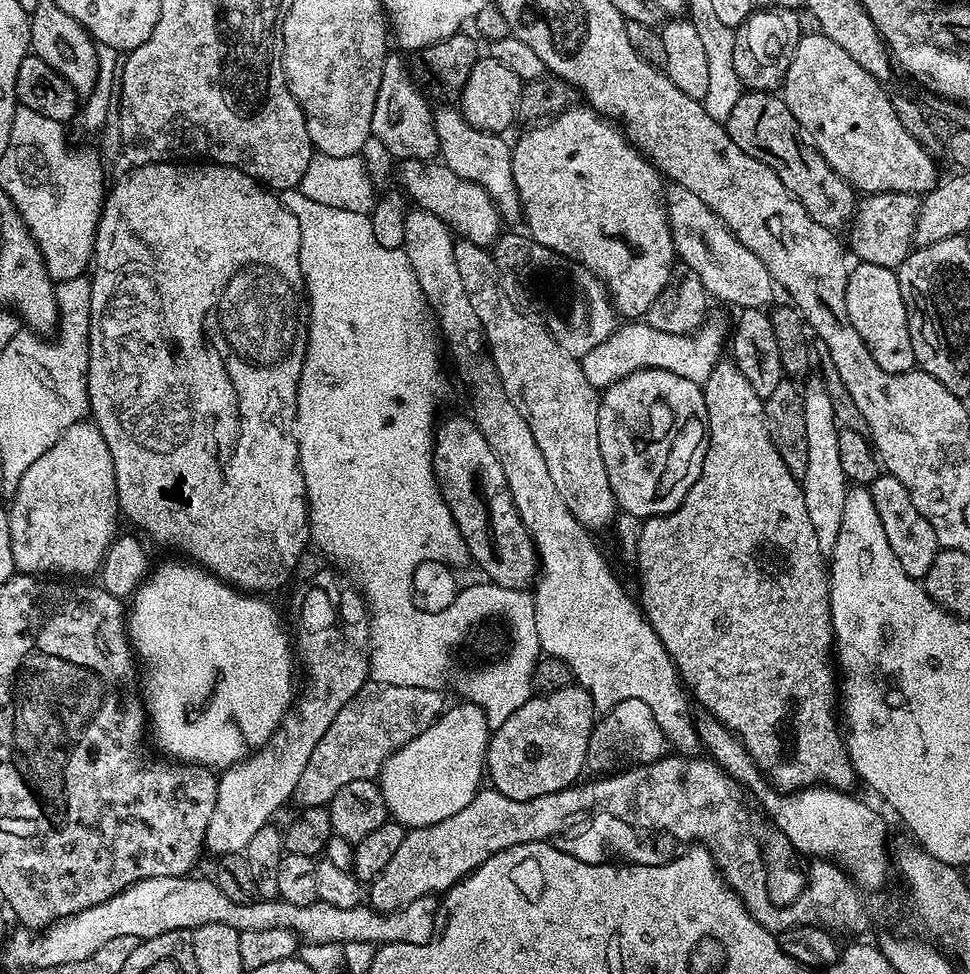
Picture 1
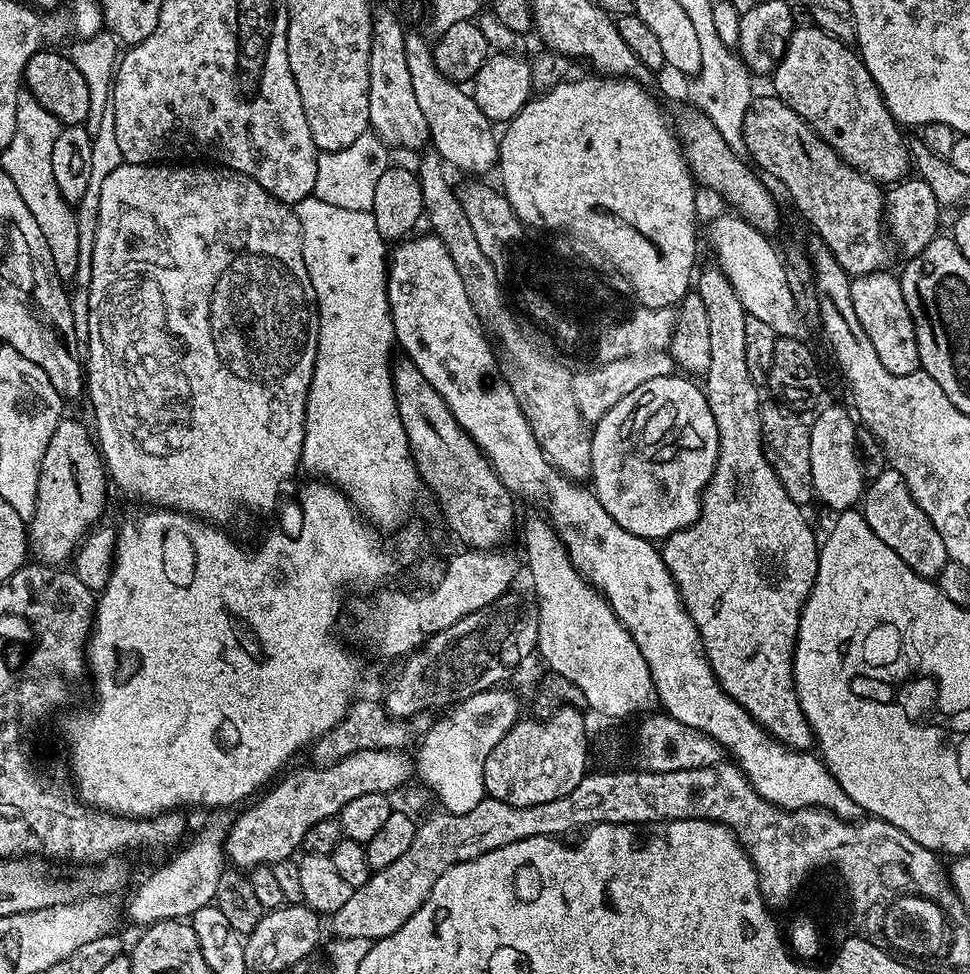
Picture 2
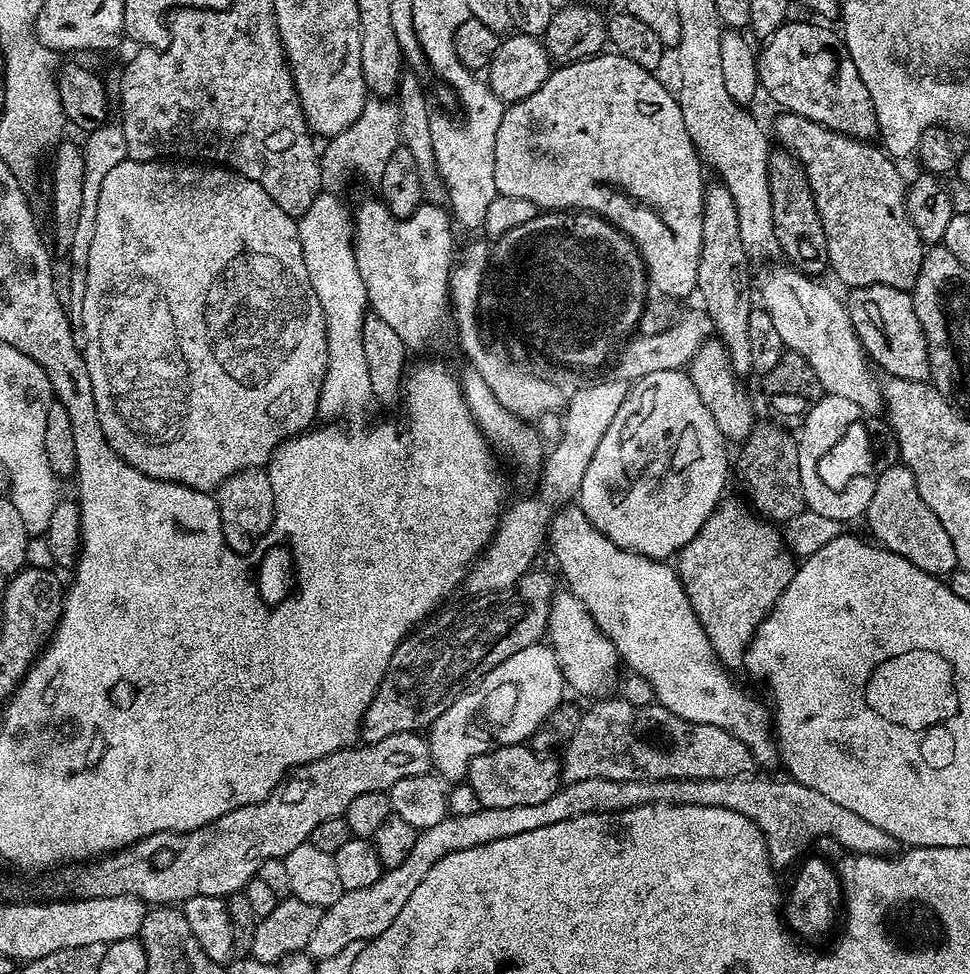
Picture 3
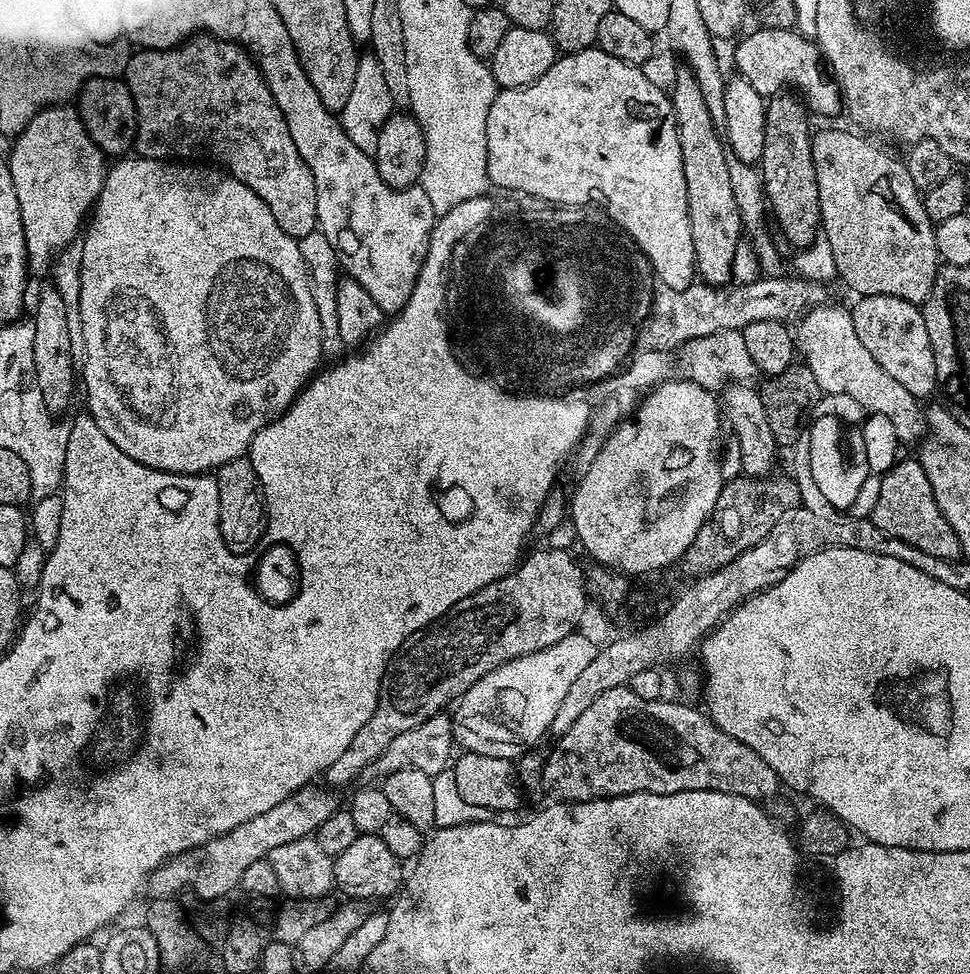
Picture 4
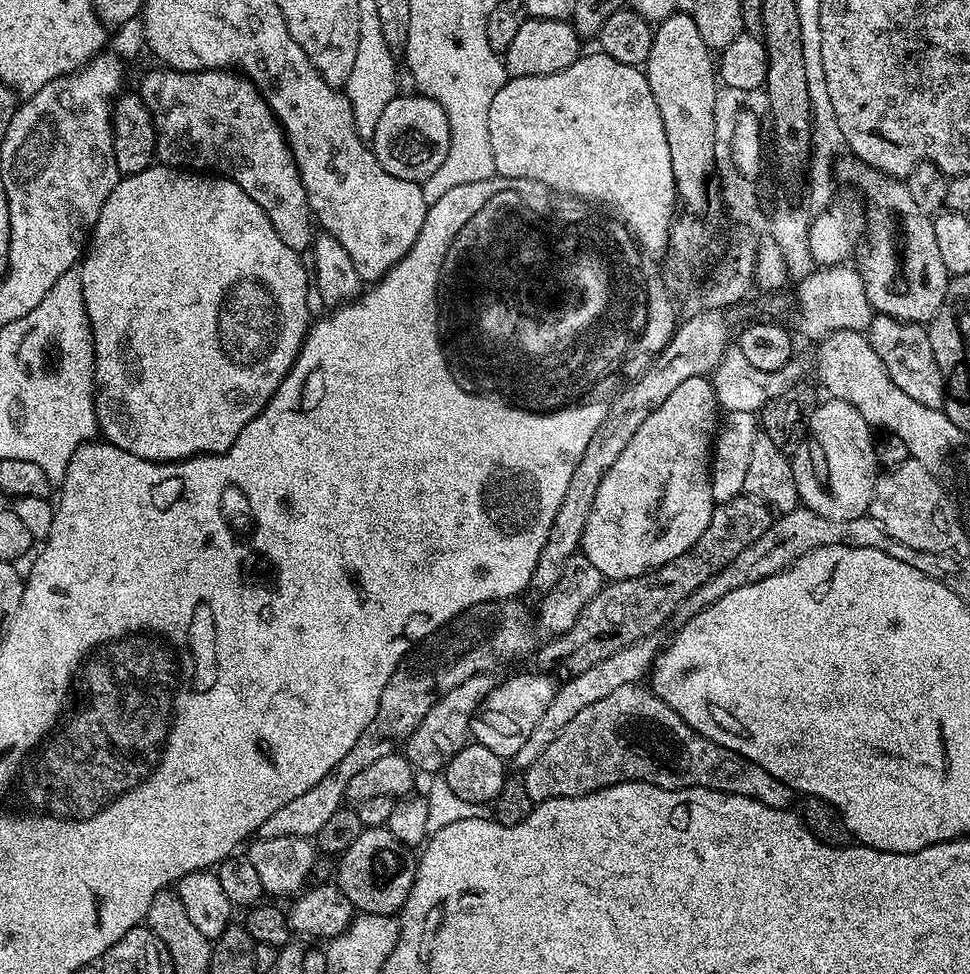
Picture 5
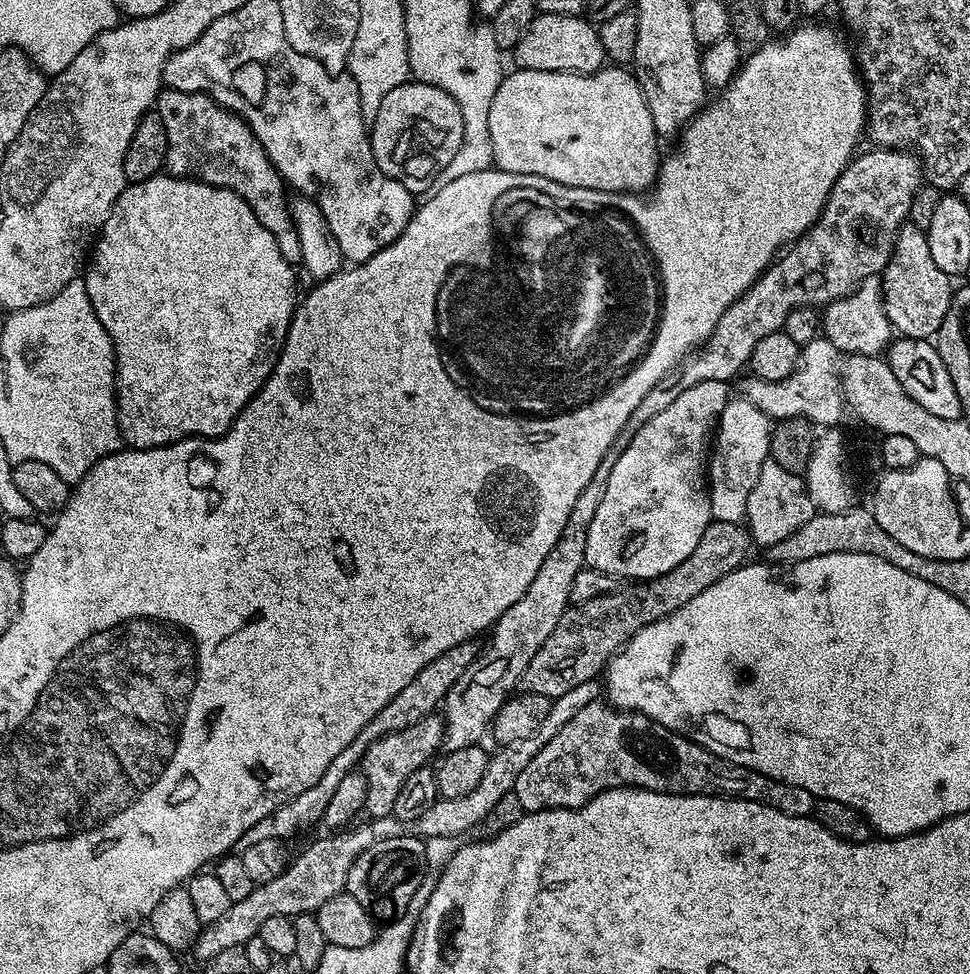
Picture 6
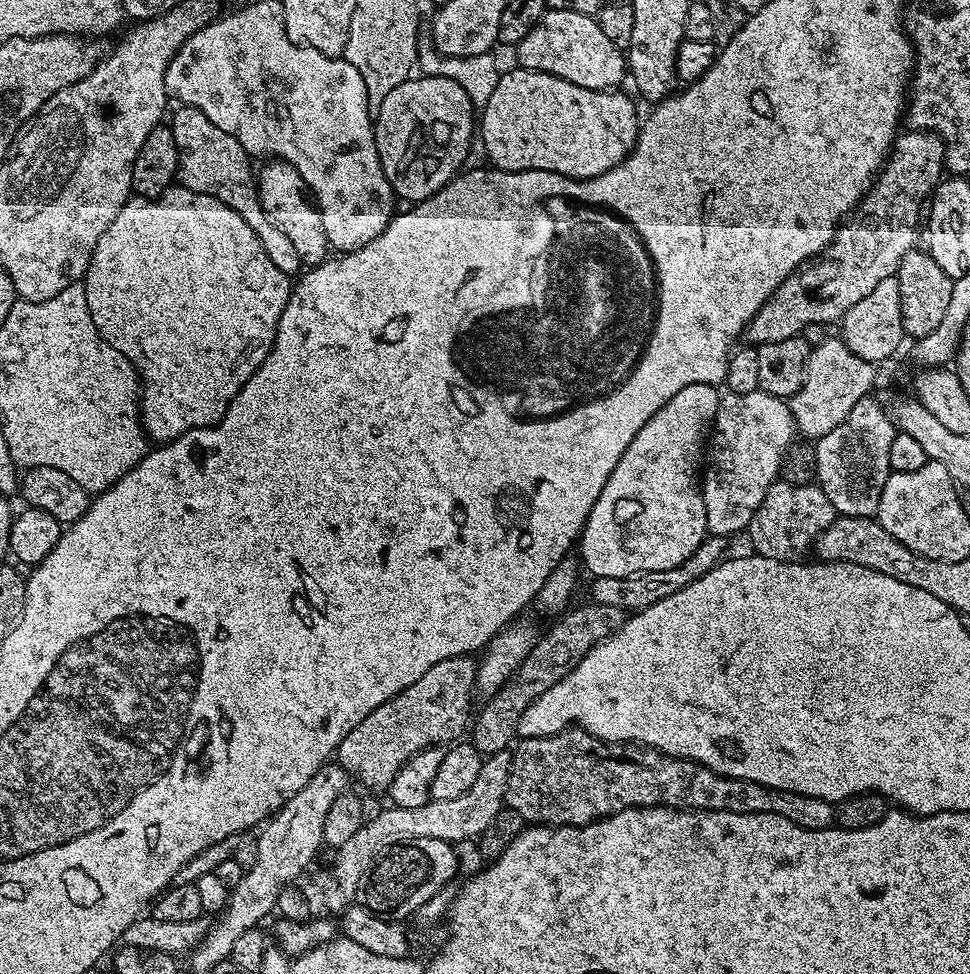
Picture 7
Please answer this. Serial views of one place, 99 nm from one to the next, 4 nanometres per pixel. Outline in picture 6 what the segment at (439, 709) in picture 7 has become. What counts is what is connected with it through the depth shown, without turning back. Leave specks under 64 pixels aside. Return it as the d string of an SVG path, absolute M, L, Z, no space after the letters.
M439 715L423 716L418 722L406 726L401 732L391 732L378 738L366 750L362 761L362 771L366 778L366 798L363 811L369 817L391 816L394 810L394 798L402 790L402 782L414 774L414 770L425 767L428 759L441 751L444 743L444 722Z

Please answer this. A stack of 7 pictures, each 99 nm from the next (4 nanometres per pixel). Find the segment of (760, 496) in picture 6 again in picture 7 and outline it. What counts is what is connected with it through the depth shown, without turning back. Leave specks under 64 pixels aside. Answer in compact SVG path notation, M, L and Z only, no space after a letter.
M777 479L775 484L766 490L766 498L762 498L762 506L758 506L752 520L748 523L746 536L752 539L751 551L758 556L796 562L804 551L811 549L816 540L836 521L837 513L826 498L826 494L815 483L791 484Z

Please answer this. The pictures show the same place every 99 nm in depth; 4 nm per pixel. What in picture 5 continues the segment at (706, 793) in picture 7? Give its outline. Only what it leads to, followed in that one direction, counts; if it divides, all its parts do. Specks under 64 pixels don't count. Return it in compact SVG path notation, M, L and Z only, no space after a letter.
M640 682L618 686L618 690L610 690L610 694L594 702L594 706L578 710L578 714L574 714L574 719L561 730L558 738L546 746L542 758L527 768L522 779L534 802L563 796L585 796L622 782L650 782L659 788L709 788L735 796L749 796L762 802L762 806L785 810L793 807L794 799L793 790L786 786L786 782L774 778L774 774L762 770L762 766L742 758L742 754L726 750L726 746L718 746L710 742L710 738L698 734L680 715L670 710L662 698L655 696L651 687Z

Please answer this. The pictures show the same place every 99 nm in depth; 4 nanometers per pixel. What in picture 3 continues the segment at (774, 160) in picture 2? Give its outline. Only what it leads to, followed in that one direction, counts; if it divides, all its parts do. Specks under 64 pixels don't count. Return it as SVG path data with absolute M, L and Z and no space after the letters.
M781 111L780 117L770 127L771 135L783 151L788 152L804 168L808 176L809 188L817 206L818 218L825 231L828 247L828 262L831 271L851 290L862 286L894 286L908 292L916 284L918 270L924 261L926 245L921 240L918 230L908 217L904 205L906 180L900 177L897 161L893 160L883 147L870 142L852 140L841 132L830 130L810 118L802 118L793 112Z

